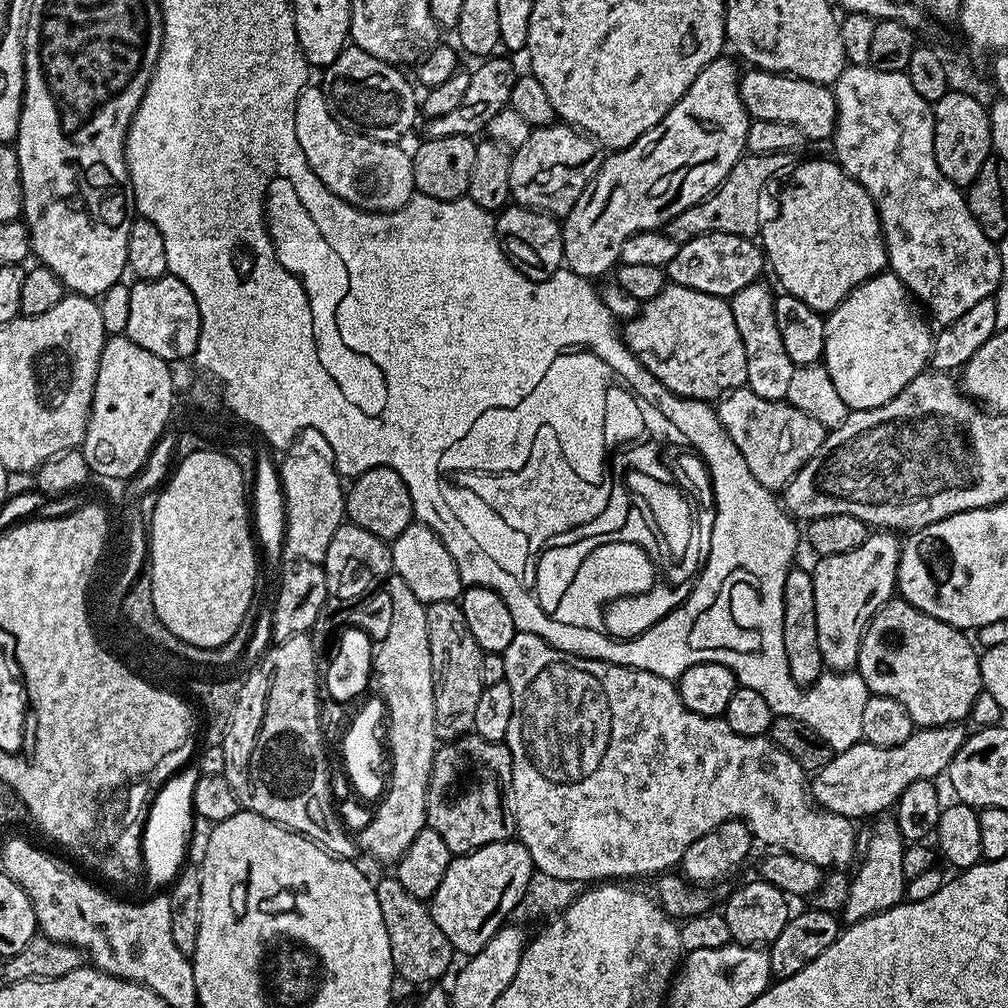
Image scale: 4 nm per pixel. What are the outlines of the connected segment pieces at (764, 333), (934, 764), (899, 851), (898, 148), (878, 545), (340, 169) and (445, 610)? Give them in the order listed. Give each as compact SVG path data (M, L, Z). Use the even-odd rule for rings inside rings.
M764 282L754 283L730 298L734 326L738 326L742 346L746 346L746 386L758 398L784 400L790 390L790 374L794 374L797 365L790 362L790 354L782 346L782 334L778 334L778 322L774 322L775 301L774 292Z
M947 724L941 728L920 728L913 731L912 736L906 738L904 744L898 746L883 748L882 746L861 742L850 746L846 750L837 752L833 755L829 764L822 766L822 770L811 777L810 791L812 799L825 812L845 816L847 820L853 822L860 822L863 816L879 817L895 805L896 799L902 794L902 790L906 790L906 786L910 786L910 782L918 782L919 780L935 781L939 772L940 775L947 773L954 754L958 754L958 750L964 744L966 732L965 729L962 729L963 727L955 724Z
M881 817L875 824L866 846L864 862L851 879L850 892L840 911L841 921L845 925L856 924L874 913L882 913L905 899L907 880L902 871L902 858L906 842L893 817Z
M871 66L845 67L844 73L836 80L834 91L838 106L838 118L836 119L836 132L830 141L833 152L831 155L841 170L850 178L857 180L866 190L866 194L870 194L880 219L880 234L884 238L884 249L888 252L887 267L890 271L907 286L908 291L926 309L927 315L933 321L936 319L937 325L940 326L954 322L954 318L966 314L966 310L970 310L970 306L995 297L996 287L1002 278L1000 250L993 240L986 238L986 234L982 234L978 222L974 222L974 214L970 214L965 193L957 188L954 182L950 182L950 178L946 178L946 174L942 174L942 170L938 170L938 158L934 158L934 126L936 123L932 117L932 105L926 102L926 98L922 98L915 92L914 86L910 86L910 78L904 72L887 72Z
M888 530L873 531L858 550L819 557L816 568L811 569L814 611L818 617L818 650L822 650L825 669L833 673L851 672L859 665L864 631L874 614L878 614L897 591L896 571L902 544L892 536L895 535Z
M309 86L302 90L294 106L294 134L298 134L298 146L302 146L302 154L306 154L310 170L318 174L318 178L334 195L364 212L397 212L399 208L406 206L406 202L410 202L416 192L411 155L407 151L404 153L399 143L371 140L338 126L338 122L334 122L334 118L328 113L323 87Z
M454 600L427 605L426 635L430 638L436 739L440 742L456 740L459 736L469 735L474 729L474 713L484 689L482 678L478 678L484 653L478 642L474 642L470 626L466 626L466 614L462 614L459 603Z

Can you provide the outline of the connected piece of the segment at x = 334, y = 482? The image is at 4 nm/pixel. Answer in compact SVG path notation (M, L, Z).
M301 428L296 433L296 440L283 456L284 461L280 460L278 464L285 502L283 551L293 560L323 564L330 538L334 538L334 530L338 530L338 526L346 520L346 488L345 485L340 485L342 477L336 471L334 450L330 450L330 442L326 442L326 438L318 434L318 430Z

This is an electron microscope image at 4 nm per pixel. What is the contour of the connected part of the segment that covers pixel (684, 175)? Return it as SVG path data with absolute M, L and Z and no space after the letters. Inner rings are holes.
M717 58L704 67L702 74L698 74L698 78L694 78L694 82L690 86L690 90L686 90L686 94L671 108L666 114L666 118L662 118L662 122L658 122L658 126L654 126L650 130L646 130L646 134L642 134L642 138L638 138L630 145L629 148L622 148L611 153L612 156L601 163L600 169L594 174L594 178L582 190L582 194L578 198L578 202L574 202L574 206L570 210L570 214L563 217L562 227L564 229L564 264L567 271L583 276L586 280L595 281L596 276L604 276L613 271L620 264L620 255L622 254L622 242L626 242L626 238L630 238L639 232L654 232L663 229L665 224L670 222L670 218L674 218L678 214L682 214L682 210L686 210L690 206L694 206L699 200L704 200L710 193L719 186L726 178L726 174L730 174L730 170L740 157L746 152L746 134L748 133L748 125L750 117L746 106L740 97L740 78L741 73L736 72L737 61L724 60L725 58Z

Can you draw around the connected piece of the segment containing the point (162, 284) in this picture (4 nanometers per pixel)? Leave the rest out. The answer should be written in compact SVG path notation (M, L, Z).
M167 275L156 280L135 281L128 292L128 313L124 316L123 335L130 342L158 354L158 358L175 362L191 361L198 350L198 334L202 318L198 302L188 287L174 275Z

